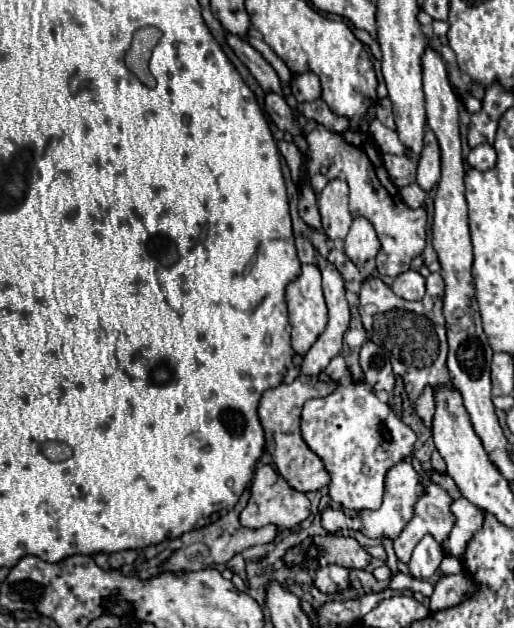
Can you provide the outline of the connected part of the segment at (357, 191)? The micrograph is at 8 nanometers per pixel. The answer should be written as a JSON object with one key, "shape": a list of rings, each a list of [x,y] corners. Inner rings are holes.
{"shape":[[[318,124],[308,136],[308,180],[314,186],[314,192],[320,194],[322,188],[334,180],[342,178],[350,186],[350,214],[362,216],[372,222],[382,244],[376,256],[376,268],[380,274],[398,276],[410,268],[410,262],[422,254],[426,246],[426,210],[408,208],[400,196],[400,190],[388,178],[386,168],[382,166],[382,156],[370,132],[362,130],[344,130],[330,132]],[[320,166],[328,166],[328,174],[320,174]]]}

